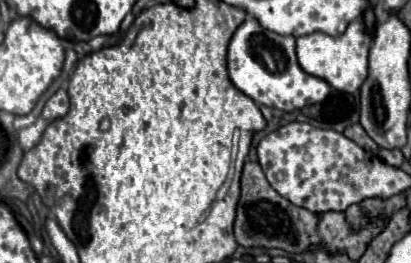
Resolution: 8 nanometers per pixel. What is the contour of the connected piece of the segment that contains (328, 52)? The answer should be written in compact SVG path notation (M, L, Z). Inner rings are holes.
M356 20L356 22L350 22L346 32L336 38L328 36L324 32L314 32L314 34L306 34L306 36L296 38L296 54L298 54L300 68L304 72L326 80L338 92L352 94L362 86L362 82L368 76L370 44L372 44L372 38L364 32L364 22Z

